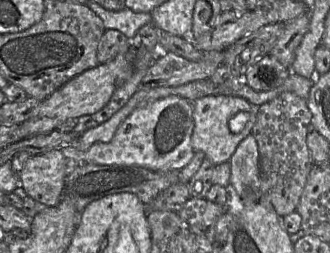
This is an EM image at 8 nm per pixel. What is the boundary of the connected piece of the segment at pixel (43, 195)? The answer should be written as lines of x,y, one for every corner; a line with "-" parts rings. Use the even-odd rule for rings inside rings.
53,149
33,155
19,175
19,184
28,197
42,206
58,205
63,197
67,178
67,158
61,150

